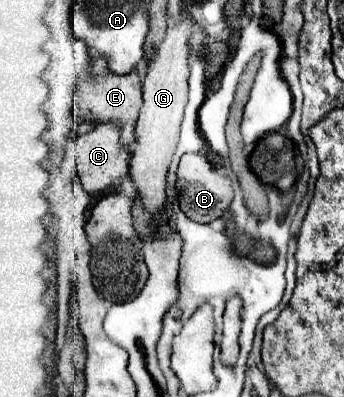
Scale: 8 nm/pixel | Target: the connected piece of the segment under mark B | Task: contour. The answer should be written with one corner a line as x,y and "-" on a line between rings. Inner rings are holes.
183,154
177,168
177,192
179,206
187,218
195,222
213,222
223,216
233,200
231,180
225,174
219,174
205,156
201,154

